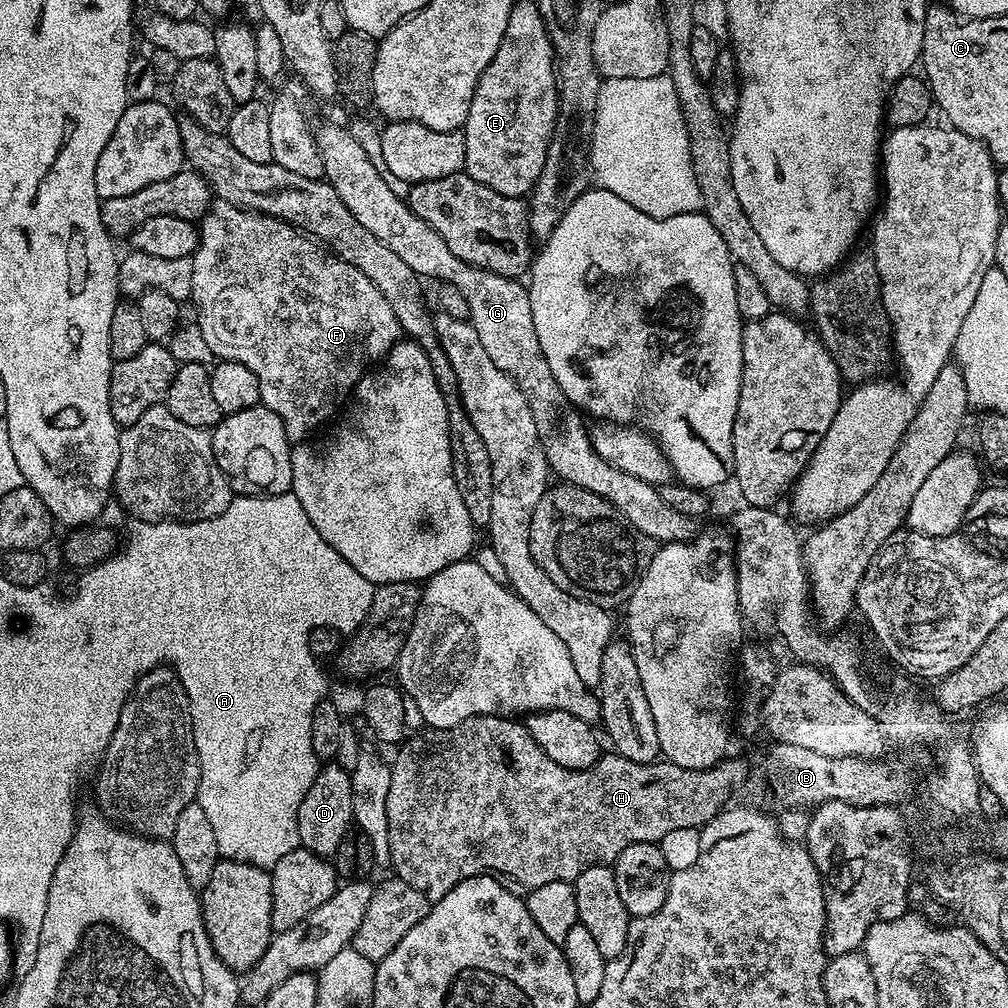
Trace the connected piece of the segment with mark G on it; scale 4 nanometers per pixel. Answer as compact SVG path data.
M324 124L321 128L315 129L314 135L318 154L322 154L324 180L334 190L334 194L338 194L338 198L342 198L342 202L346 202L346 210L350 210L350 214L354 214L354 218L358 218L358 222L362 222L362 226L366 226L366 230L370 230L370 234L374 234L374 238L378 238L378 242L382 242L382 246L390 246L390 250L394 250L394 254L398 254L398 258L402 258L402 262L406 262L406 266L410 266L410 270L417 276L421 278L429 276L432 282L453 284L458 286L458 290L462 290L462 298L466 298L468 303L470 322L474 326L474 330L478 330L478 338L486 349L486 355L494 361L494 366L498 366L498 370L502 370L502 374L506 374L516 383L518 390L522 390L522 394L530 406L536 429L540 435L540 445L544 448L544 457L548 459L549 469L555 475L557 472L560 475L557 477L561 481L573 484L575 488L582 488L586 492L592 492L595 496L601 496L603 500L607 500L613 509L619 512L625 520L629 520L639 532L646 534L651 540L655 540L661 545L693 539L698 532L697 521L692 520L686 514L678 514L671 506L666 506L666 502L662 502L662 494L657 485L647 484L642 482L642 478L634 478L634 474L626 474L622 470L611 468L592 449L592 437L586 428L580 425L579 418L581 419L581 417L575 411L563 412L560 409L560 404L565 403L564 392L558 386L554 374L550 374L550 362L546 362L546 354L542 354L542 346L538 346L538 330L534 330L534 314L530 310L527 287L519 279L494 274L487 268L475 268L473 264L462 262L462 258L458 258L450 250L450 246L446 246L446 242L442 242L440 235L426 221L418 218L418 214L414 214L414 210L408 208L407 199L401 193L399 196L391 188L393 185L386 179L385 173L376 168L374 162L370 162L366 150L362 150L358 138L354 138L352 131L345 125L343 128L340 124Z

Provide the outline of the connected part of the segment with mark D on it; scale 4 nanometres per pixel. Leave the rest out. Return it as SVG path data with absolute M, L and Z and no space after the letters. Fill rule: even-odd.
M328 762L317 771L310 790L298 806L298 834L300 847L315 856L335 857L344 836L353 827L352 818L352 774L335 762Z

